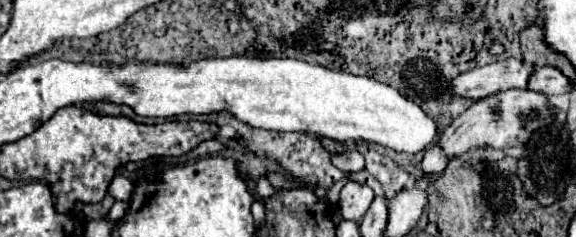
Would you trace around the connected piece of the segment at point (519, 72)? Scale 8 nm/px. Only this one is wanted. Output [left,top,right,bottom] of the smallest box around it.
[452,58,532,100]

